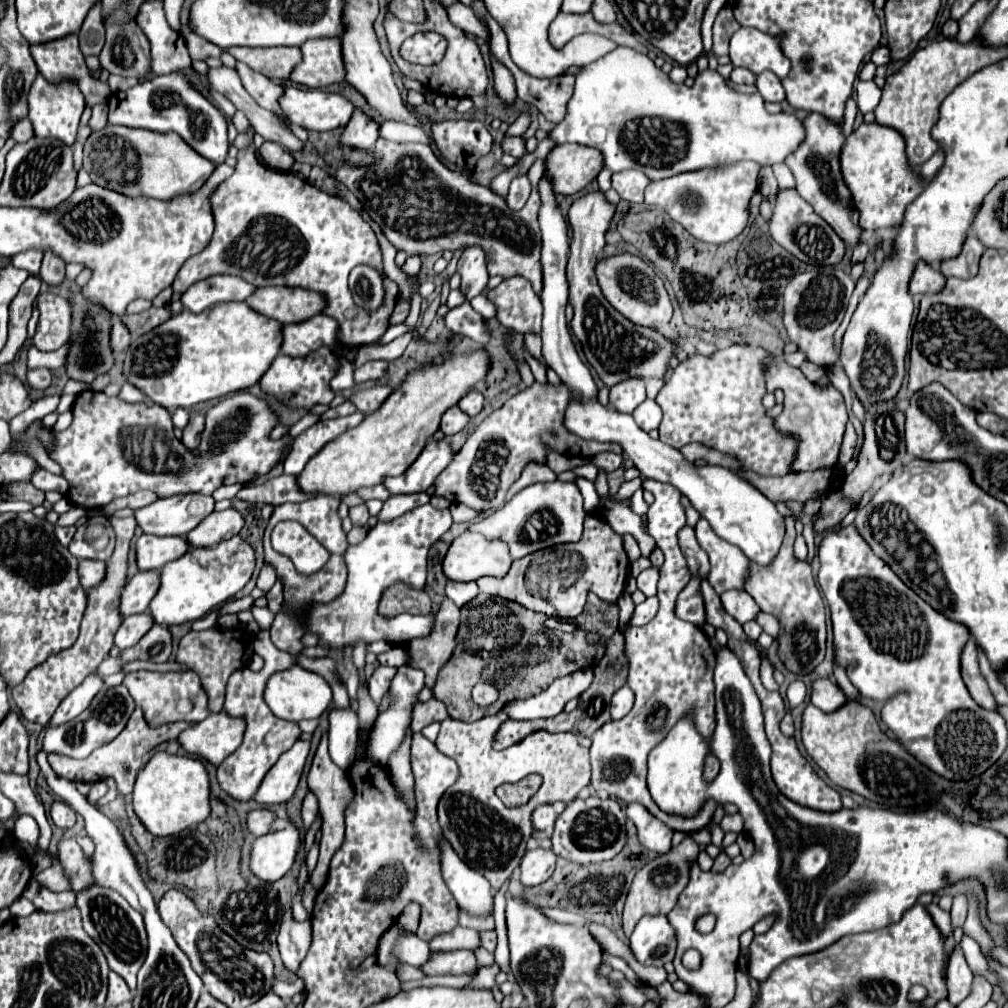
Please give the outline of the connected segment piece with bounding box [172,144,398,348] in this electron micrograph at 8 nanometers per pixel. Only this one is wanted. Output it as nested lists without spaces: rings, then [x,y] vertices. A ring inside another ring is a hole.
[[[254,144],[248,150],[240,150],[236,156],[234,174],[226,178],[212,194],[212,214],[216,222],[216,230],[212,236],[212,242],[196,256],[190,256],[184,266],[180,268],[172,288],[174,292],[184,292],[194,282],[208,278],[212,274],[236,274],[244,278],[246,282],[260,286],[292,286],[292,288],[306,288],[324,294],[326,306],[322,314],[334,318],[338,322],[338,342],[346,348],[360,348],[372,342],[378,342],[384,332],[390,326],[390,316],[396,306],[398,298],[398,284],[392,282],[382,266],[382,250],[376,238],[376,232],[372,226],[344,200],[330,196],[316,186],[312,186],[308,180],[302,180],[300,176],[294,176],[290,172],[278,172],[268,166],[264,166],[258,160]],[[366,264],[382,274],[384,280],[384,304],[378,310],[362,310],[356,308],[352,294],[348,290],[348,274],[354,266]]]

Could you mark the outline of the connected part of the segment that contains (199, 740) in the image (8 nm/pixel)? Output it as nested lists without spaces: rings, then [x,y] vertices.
[[[210,714],[194,728],[184,730],[178,736],[178,742],[190,756],[204,758],[206,762],[218,766],[242,744],[242,736],[242,720],[234,720],[226,714]]]

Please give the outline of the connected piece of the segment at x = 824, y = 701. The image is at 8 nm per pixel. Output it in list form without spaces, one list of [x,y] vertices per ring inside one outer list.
[[[818,678],[812,682],[810,698],[812,698],[812,704],[824,712],[834,712],[848,700],[844,692],[838,688],[838,684],[834,684],[828,678]]]

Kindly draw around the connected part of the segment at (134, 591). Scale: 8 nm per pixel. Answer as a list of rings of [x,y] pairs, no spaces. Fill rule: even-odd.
[[[138,572],[132,580],[128,580],[128,584],[122,590],[122,598],[120,598],[120,606],[118,612],[126,618],[132,614],[142,614],[148,610],[150,600],[154,598],[154,594],[158,592],[160,586],[160,578],[156,572]]]

